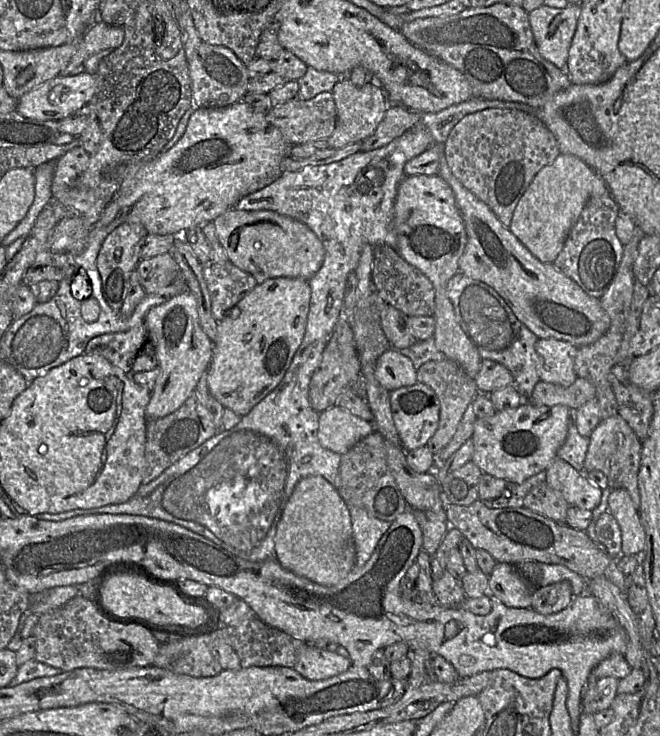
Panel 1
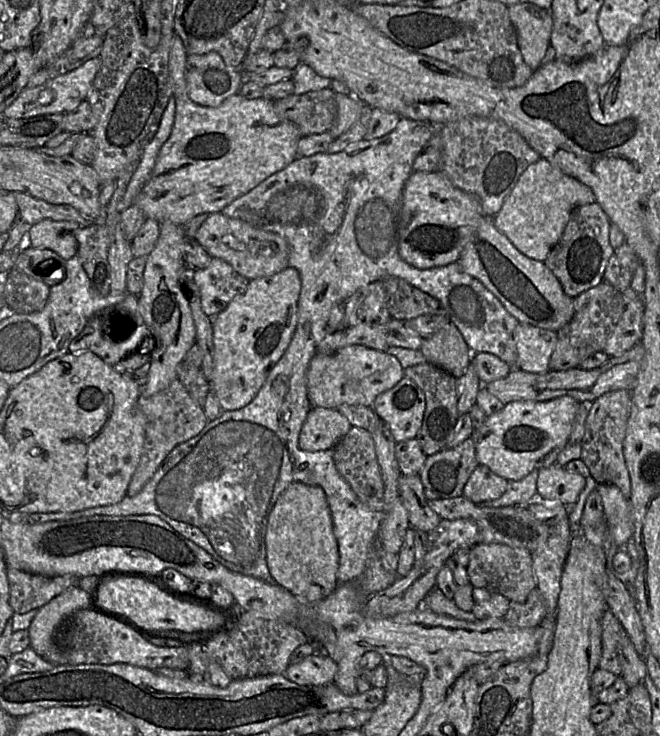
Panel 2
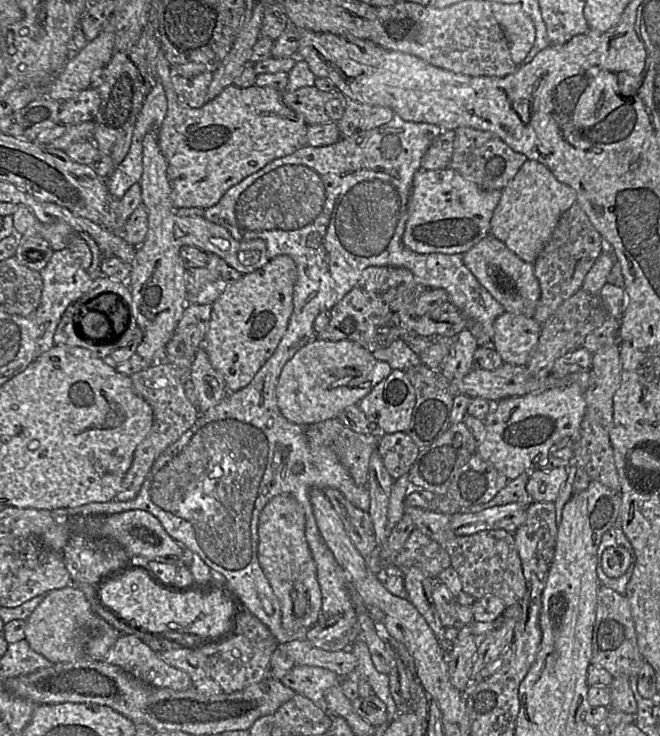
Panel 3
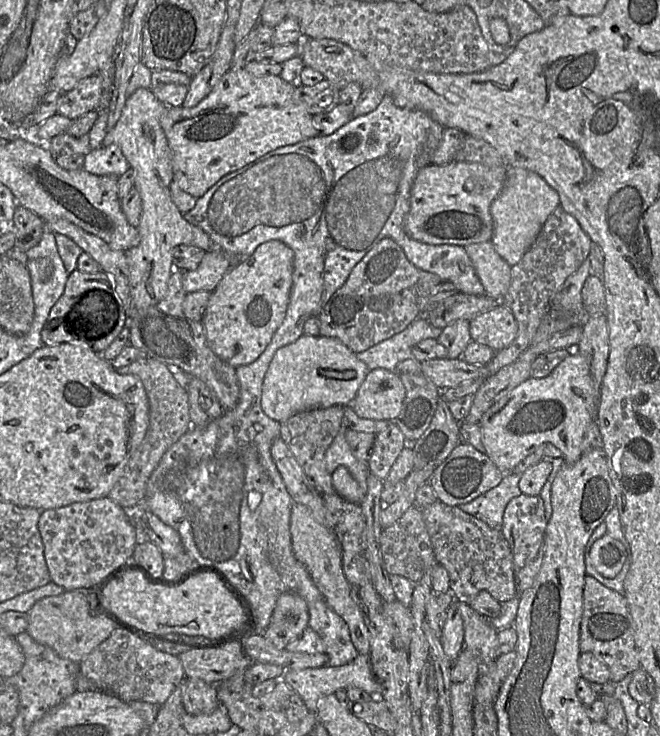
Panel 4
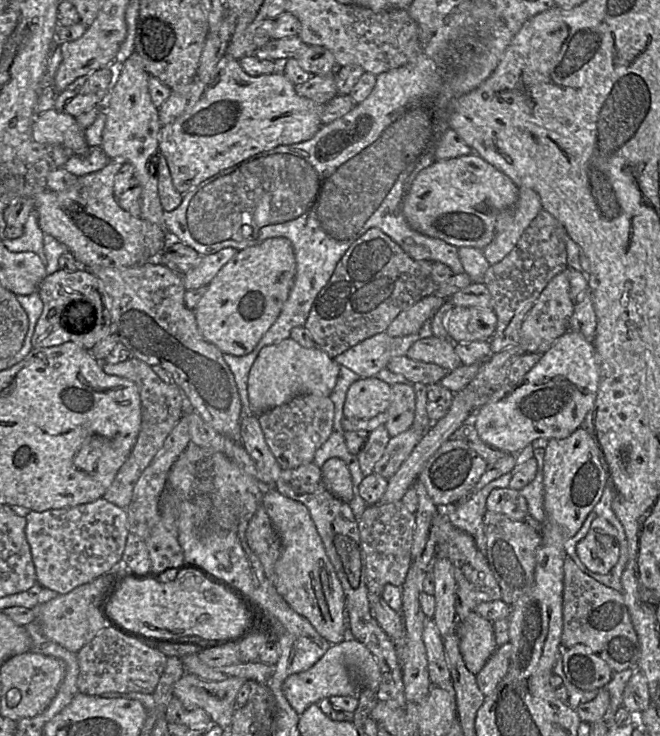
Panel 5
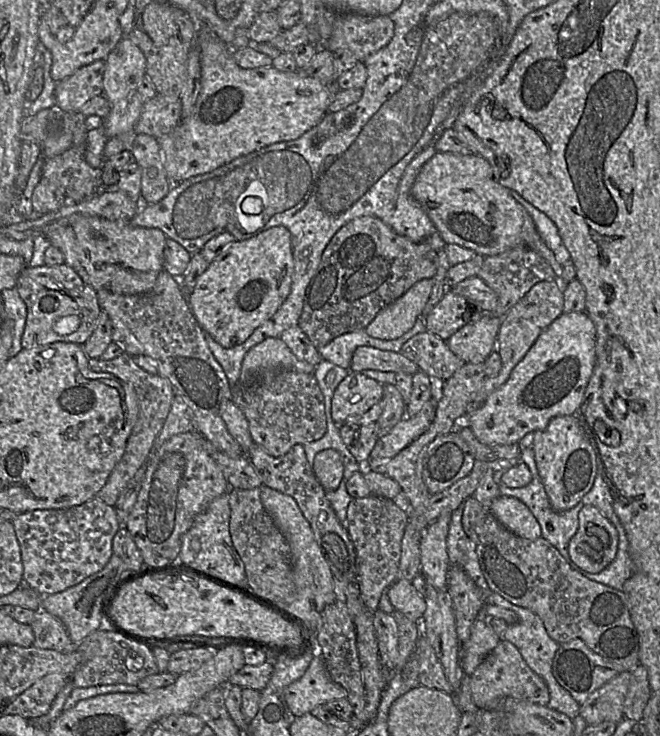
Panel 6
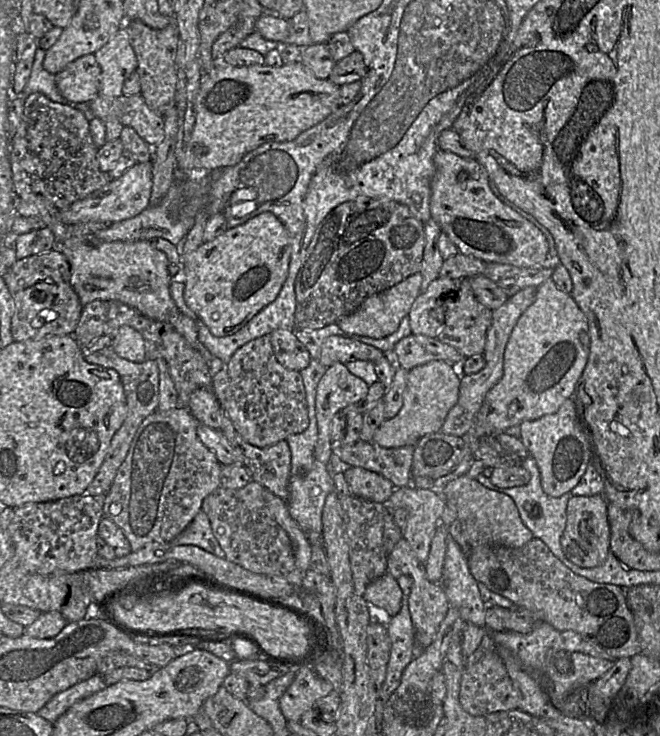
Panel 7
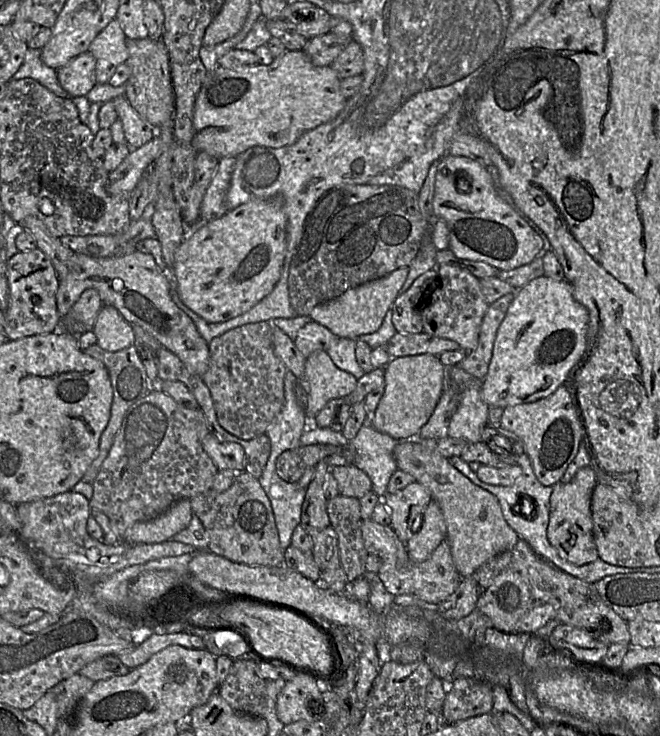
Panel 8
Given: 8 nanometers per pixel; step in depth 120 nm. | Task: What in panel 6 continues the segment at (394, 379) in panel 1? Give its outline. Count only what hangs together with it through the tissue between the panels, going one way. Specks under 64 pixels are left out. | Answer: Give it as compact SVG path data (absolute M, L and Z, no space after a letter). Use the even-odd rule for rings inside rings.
M280 337L267 338L251 348L242 363L240 383L256 382L259 374L294 370L313 374L316 365L298 359Z

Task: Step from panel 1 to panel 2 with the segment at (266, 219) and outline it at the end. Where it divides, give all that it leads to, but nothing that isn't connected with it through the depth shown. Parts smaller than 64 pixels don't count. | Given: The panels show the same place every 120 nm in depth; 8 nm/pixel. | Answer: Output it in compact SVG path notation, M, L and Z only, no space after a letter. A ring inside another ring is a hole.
M221 212L209 214L193 237L212 258L224 260L248 280L271 276L289 265L289 247L276 233L253 227Z

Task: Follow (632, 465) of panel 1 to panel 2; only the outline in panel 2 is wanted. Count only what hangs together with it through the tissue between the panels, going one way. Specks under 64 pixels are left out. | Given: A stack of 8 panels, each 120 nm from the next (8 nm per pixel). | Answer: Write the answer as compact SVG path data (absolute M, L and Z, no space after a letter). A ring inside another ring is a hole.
M615 390L603 394L589 404L585 432L580 442L580 459L588 467L590 477L597 483L617 486L627 500L631 495L631 480L624 458L623 443L630 411L630 391Z

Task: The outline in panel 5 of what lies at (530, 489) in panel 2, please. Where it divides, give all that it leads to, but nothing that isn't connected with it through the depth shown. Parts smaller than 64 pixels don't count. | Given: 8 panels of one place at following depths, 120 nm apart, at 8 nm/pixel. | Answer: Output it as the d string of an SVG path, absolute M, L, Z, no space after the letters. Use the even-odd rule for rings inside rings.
M506 473L489 482L479 491L460 502L455 507L438 507L445 509L451 523L460 530L469 533L475 540L478 549L485 555L485 534L483 518L487 511L486 501L495 488L508 488L512 473Z

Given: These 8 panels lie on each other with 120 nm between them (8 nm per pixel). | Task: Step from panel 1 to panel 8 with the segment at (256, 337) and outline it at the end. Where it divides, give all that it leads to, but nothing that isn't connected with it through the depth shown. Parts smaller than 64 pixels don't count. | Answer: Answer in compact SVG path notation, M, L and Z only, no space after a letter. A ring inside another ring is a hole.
M281 196L255 198L187 233L175 253L174 281L181 301L209 323L240 316L269 295L281 277L288 219Z

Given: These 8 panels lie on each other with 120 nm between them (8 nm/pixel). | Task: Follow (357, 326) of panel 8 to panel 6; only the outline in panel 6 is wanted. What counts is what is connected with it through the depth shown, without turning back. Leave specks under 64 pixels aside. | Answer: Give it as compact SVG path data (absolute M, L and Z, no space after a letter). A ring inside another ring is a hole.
M423 279L414 284L393 303L382 309L365 332L382 340L394 340L407 333L422 318L433 288L433 279Z

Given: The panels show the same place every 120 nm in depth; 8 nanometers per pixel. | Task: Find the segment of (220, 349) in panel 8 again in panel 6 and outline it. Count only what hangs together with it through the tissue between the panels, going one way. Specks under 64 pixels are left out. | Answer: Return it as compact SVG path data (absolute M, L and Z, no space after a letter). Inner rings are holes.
M279 370L259 374L256 382L240 383L231 386L231 400L246 416L254 443L275 457L285 455L293 446L321 439L327 431L324 397L317 380L312 374L294 370Z

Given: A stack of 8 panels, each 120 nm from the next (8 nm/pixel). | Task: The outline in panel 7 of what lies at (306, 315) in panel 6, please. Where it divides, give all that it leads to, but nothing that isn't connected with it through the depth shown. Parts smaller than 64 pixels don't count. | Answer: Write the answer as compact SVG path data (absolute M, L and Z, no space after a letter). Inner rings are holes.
M360 197L356 200L348 201L338 205L332 211L330 211L322 220L322 222L316 227L308 248L304 254L302 265L296 276L295 329L316 330L336 324L341 318L355 312L366 298L395 286L413 274L420 273L422 270L424 247L424 224L412 214L406 205L391 200L379 200L368 197Z

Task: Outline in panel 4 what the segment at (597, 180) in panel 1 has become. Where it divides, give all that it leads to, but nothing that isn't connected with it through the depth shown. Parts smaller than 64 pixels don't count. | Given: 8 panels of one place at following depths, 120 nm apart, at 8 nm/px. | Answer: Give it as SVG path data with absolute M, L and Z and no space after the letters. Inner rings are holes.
M509 167L503 188L491 204L493 234L491 242L496 252L510 265L517 264L531 247L550 214L560 206L559 195L540 175L525 168Z

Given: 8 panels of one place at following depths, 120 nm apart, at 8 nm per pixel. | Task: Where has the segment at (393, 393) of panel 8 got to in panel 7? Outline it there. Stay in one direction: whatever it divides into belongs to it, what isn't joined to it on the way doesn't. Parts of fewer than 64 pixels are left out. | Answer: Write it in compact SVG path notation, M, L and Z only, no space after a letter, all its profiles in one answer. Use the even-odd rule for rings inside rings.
M440 360L431 361L408 370L403 405L394 417L384 420L378 427L373 436L373 442L382 448L400 448L416 444L424 435L440 431L448 412L458 401L461 374L455 366Z

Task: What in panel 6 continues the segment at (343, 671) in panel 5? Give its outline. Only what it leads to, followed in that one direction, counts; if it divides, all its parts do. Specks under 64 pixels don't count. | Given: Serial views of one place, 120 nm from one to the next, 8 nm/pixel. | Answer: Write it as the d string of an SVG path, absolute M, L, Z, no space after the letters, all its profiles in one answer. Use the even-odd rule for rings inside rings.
M315 654L303 676L285 688L284 699L299 717L330 700L347 698L347 694L344 687L331 679L321 656Z

